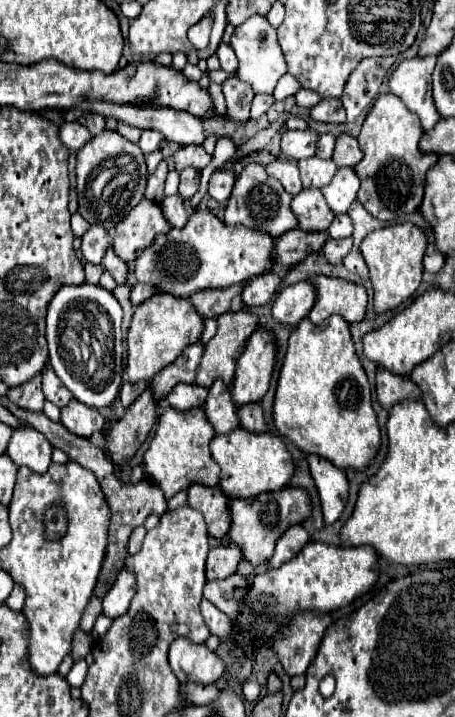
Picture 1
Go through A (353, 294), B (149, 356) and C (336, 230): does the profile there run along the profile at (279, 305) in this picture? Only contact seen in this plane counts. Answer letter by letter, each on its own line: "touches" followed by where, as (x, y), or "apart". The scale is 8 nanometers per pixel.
A: touches (315, 296)
B: apart
C: apart

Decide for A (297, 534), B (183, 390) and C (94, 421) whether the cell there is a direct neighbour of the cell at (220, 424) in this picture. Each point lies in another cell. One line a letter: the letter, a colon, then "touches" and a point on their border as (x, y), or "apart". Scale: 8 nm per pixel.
A: apart
B: touches (206, 397)
C: apart

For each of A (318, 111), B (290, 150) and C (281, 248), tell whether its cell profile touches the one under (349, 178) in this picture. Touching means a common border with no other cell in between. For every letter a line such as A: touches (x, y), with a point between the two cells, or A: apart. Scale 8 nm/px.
A: apart
B: apart
C: apart

